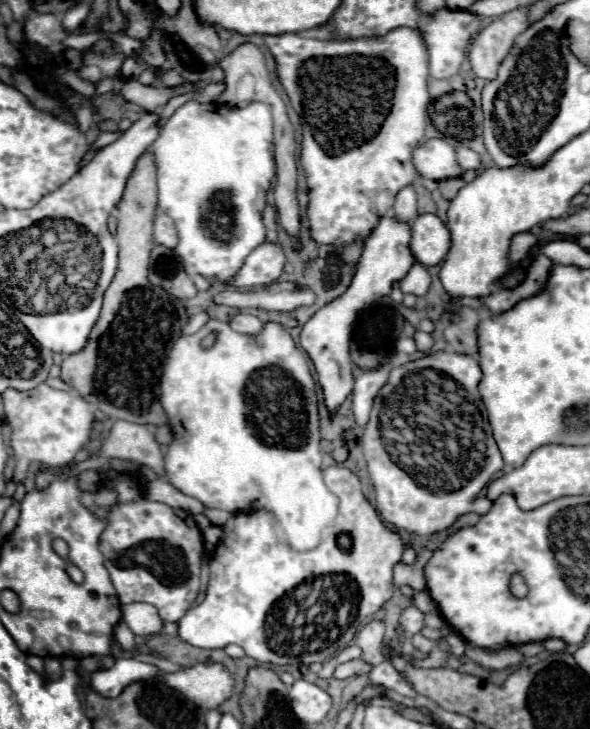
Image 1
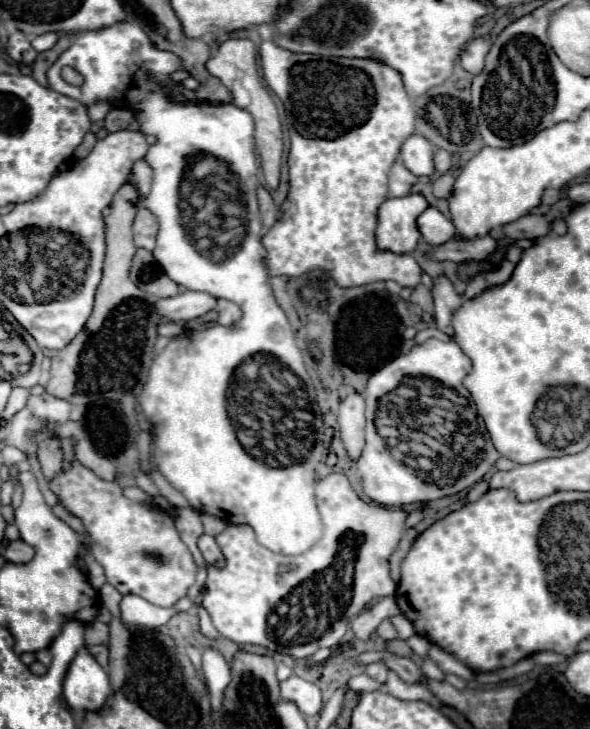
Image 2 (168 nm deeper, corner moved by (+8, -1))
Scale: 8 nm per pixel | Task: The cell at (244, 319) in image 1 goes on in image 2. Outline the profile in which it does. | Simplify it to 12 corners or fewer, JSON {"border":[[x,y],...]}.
{"border":[[220,299],[218,323],[224,327],[240,321],[240,307]]}

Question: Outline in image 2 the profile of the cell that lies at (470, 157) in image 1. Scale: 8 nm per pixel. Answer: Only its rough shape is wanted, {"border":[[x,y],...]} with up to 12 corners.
{"border":[[436,151],[434,165],[440,173],[450,171],[452,153]]}

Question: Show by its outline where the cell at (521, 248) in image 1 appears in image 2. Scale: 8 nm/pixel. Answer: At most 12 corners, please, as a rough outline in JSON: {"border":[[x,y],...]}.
{"border":[[490,235],[436,247],[432,257],[454,263],[484,261],[498,251]]}

